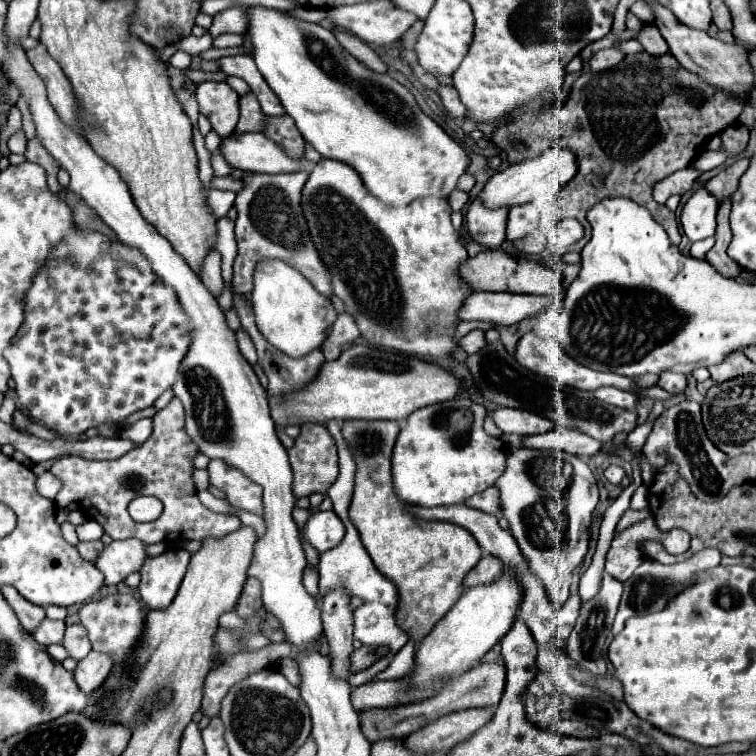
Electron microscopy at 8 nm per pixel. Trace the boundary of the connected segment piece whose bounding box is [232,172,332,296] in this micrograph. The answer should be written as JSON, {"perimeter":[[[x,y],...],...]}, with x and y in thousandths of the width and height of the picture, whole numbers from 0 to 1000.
{"perimeter":[[[386,228],[386,230],[365,230],[365,233],[325,233],[323,249],[312,259],[312,320],[315,339],[310,344],[310,368],[307,378],[317,389],[331,389],[333,384],[333,362],[336,352],[347,341],[370,341],[381,352],[392,354],[402,362],[413,378],[429,392],[439,389],[439,376],[434,368],[434,357],[429,357],[418,328],[413,325],[413,315],[407,310],[407,299],[397,275],[397,254],[407,238],[407,228]]]}

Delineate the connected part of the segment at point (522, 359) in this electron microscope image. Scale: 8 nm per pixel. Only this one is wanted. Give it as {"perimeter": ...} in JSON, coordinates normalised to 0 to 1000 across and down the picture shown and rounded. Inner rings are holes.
{"perimeter":[[[696,439],[688,450],[685,450],[685,458],[683,458],[683,476],[696,484],[698,489],[714,495],[714,497],[725,497],[725,500],[733,500],[749,511],[757,511],[757,513],[767,513],[767,516],[786,516],[788,511],[812,511],[812,513],[820,513],[820,516],[839,516],[841,508],[833,503],[833,500],[825,500],[825,497],[817,497],[817,495],[810,495],[810,492],[788,492],[783,487],[775,487],[770,481],[765,481],[762,476],[757,476],[733,450],[720,450],[714,444],[709,444],[706,439]]]}

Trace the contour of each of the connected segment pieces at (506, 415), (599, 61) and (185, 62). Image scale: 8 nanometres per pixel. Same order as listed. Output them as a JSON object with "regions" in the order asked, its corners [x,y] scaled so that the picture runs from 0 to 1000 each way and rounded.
{"regions":[[[[656,540],[653,545],[648,545],[648,550],[667,574],[704,577],[704,574],[725,571],[735,563],[725,553],[714,553],[712,548],[704,548],[698,542],[683,542],[683,540]]],[[[802,63],[802,66],[788,69],[780,77],[780,90],[783,93],[802,93],[802,90],[815,87],[823,79],[825,79],[825,69],[823,66],[817,66],[817,63]]],[[[235,67],[226,74],[222,81],[222,86],[233,89],[238,93],[247,93],[251,90],[253,82],[254,75],[250,71],[242,67]]]]}

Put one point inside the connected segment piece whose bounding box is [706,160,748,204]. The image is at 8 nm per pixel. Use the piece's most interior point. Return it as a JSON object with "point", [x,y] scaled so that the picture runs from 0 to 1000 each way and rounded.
{"point":[956,245]}

